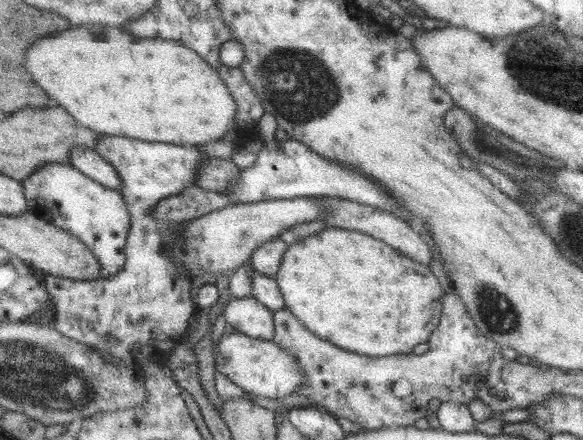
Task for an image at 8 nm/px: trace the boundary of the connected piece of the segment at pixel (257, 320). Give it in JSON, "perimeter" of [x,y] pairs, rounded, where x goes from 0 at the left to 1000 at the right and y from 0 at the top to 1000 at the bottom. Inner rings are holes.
{"perimeter":[[[431,673],[396,675],[384,695],[384,720],[389,741],[429,768],[465,773],[470,766],[468,707]]]}

